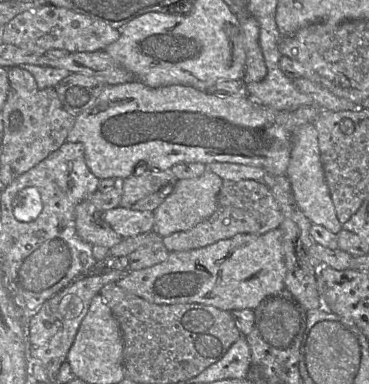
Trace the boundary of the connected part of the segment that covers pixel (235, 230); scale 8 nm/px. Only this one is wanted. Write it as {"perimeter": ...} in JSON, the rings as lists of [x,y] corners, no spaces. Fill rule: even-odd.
{"perimeter":[[[223,180],[212,215],[189,230],[177,231],[162,238],[169,252],[202,248],[237,234],[264,234],[280,226],[283,215],[270,188],[263,181]]]}

